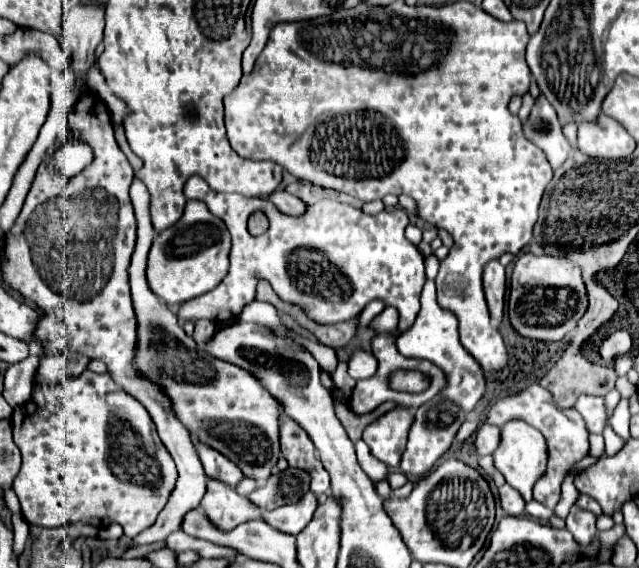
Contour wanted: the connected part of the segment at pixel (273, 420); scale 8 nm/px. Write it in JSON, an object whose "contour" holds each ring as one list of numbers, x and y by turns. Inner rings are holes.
{"contour":[[137,177,131,183,131,201,139,223,137,245,129,267,131,299,137,315,137,355,133,359,133,367,137,367,145,379,159,383,161,391,165,391,171,401,177,421,183,423,191,439,209,443,209,447,221,451,227,459,233,459,245,477,265,481,271,475,271,469,277,465,281,405,249,371,199,351,197,343,179,325,177,315,151,293,145,281,145,263,155,229,151,227,149,219,149,193]]}

